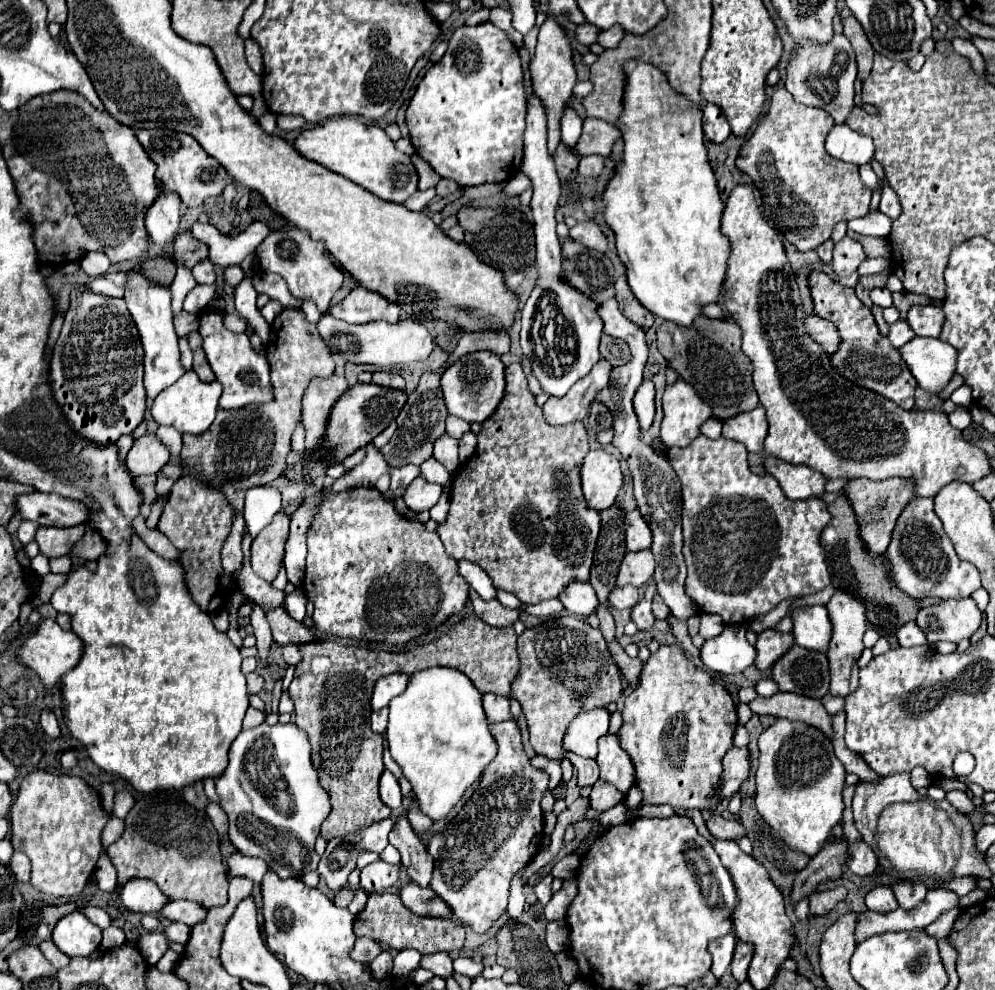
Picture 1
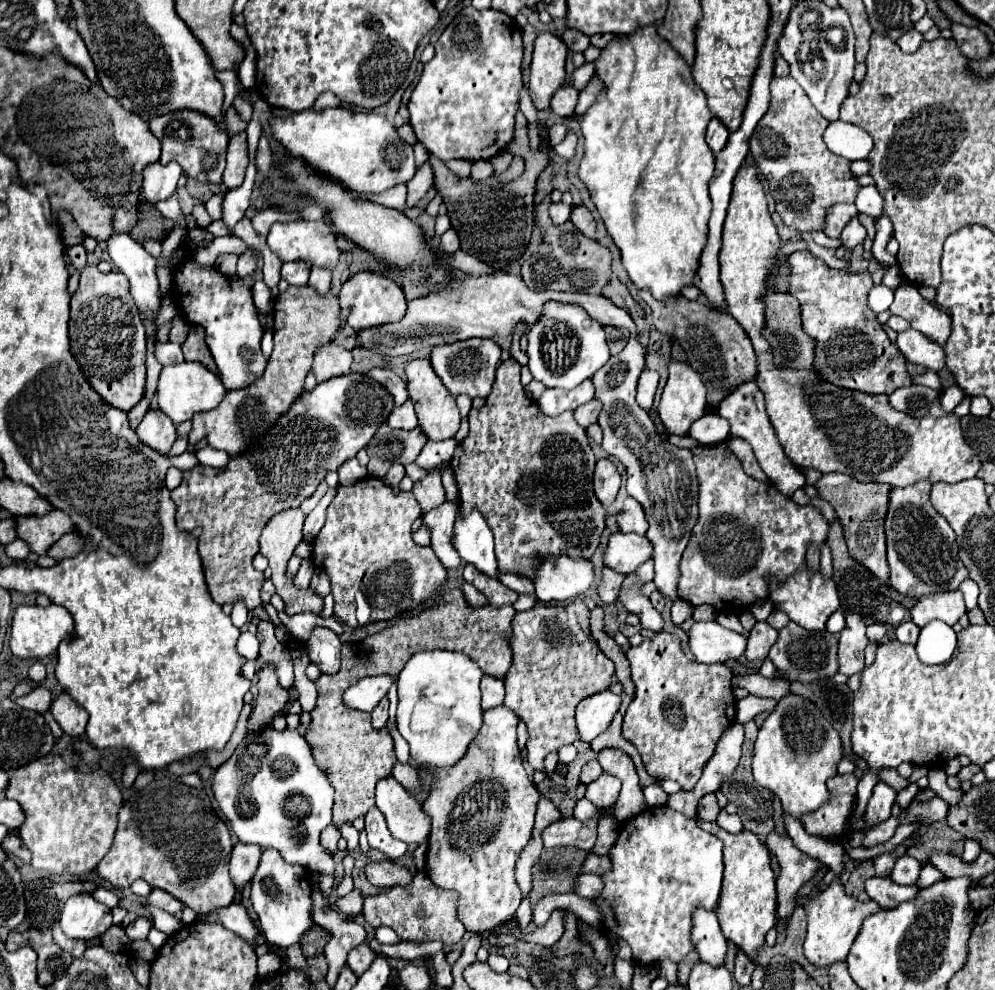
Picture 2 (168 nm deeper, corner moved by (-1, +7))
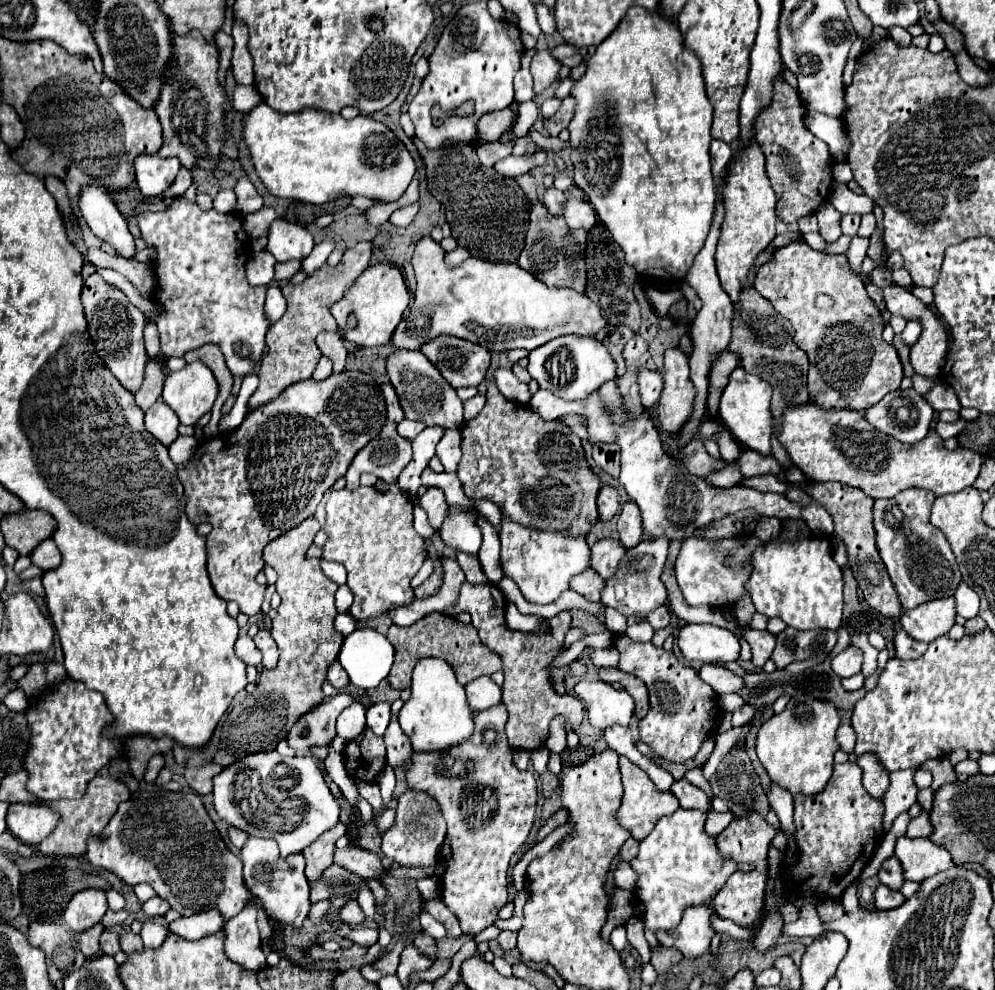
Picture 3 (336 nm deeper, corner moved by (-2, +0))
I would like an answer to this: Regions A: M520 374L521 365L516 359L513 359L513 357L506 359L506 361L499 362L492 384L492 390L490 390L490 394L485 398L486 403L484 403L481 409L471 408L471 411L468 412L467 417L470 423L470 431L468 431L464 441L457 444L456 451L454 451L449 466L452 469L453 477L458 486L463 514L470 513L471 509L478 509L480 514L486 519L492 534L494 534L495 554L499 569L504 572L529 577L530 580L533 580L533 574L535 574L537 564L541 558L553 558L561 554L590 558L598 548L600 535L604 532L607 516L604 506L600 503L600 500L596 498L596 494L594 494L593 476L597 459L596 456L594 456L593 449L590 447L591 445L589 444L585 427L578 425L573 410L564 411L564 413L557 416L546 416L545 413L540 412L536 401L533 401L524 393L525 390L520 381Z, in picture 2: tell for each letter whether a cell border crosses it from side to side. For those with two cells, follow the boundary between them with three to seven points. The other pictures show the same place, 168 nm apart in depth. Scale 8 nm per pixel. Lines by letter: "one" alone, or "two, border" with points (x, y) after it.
A: one

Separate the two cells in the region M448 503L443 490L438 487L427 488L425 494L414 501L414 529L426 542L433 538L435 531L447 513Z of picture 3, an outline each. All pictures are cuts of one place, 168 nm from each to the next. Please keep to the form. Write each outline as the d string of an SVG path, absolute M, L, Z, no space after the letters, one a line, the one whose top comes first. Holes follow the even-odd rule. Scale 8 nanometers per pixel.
M438 487L427 488L425 494L417 499L422 510L427 513L428 523L438 531L447 513L448 503L443 490Z
M414 501L414 529L418 536L421 536L426 542L429 542L433 538L435 531L433 527L428 523L427 513L422 510L418 501Z

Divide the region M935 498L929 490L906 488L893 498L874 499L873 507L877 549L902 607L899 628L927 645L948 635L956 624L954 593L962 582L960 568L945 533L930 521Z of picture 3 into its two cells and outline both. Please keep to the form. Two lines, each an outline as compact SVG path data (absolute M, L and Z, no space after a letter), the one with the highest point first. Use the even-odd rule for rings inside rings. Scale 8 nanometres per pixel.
M906 488L893 498L874 499L873 513L877 549L886 566L886 572L889 573L891 583L897 591L902 611L931 600L954 596L956 588L962 582L960 568L945 533L933 526L930 521L930 511L935 498L935 494L929 490Z
M954 596L925 602L915 608L902 611L899 628L909 633L914 640L929 644L948 635L955 622L957 606Z

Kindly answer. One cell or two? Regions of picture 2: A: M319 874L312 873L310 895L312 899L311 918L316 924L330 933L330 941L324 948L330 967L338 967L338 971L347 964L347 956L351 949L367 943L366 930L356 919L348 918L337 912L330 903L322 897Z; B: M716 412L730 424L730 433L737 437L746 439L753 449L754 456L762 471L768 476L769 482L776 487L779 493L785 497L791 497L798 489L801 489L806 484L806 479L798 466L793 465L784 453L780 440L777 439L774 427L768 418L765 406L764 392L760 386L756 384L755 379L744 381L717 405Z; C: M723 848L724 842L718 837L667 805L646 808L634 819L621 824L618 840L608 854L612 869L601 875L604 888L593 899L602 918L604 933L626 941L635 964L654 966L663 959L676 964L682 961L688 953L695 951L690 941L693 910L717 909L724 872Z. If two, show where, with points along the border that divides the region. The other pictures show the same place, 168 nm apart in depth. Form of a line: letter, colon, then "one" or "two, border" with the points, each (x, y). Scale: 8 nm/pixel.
A: one
B: one
C: one

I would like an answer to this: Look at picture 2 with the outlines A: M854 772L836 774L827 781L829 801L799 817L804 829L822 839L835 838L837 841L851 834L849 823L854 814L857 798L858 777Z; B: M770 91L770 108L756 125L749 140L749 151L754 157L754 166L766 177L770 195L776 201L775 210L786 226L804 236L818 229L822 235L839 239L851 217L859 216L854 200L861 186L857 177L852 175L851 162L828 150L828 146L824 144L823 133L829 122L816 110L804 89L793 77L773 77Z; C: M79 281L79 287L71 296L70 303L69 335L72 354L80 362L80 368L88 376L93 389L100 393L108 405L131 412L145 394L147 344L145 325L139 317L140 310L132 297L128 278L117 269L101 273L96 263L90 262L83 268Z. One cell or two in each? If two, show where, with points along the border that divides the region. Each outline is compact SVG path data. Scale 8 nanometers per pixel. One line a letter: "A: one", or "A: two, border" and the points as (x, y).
A: one
B: two, border (853, 204), (851, 202), (833, 204), (825, 212), (821, 230)
C: one

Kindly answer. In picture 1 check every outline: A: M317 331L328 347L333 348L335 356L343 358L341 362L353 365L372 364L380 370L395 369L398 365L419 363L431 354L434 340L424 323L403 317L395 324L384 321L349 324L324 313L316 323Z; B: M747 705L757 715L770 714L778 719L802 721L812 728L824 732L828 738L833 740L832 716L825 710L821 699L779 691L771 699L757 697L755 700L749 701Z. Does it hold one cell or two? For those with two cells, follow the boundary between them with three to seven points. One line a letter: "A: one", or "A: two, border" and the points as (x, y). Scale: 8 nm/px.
A: one
B: one

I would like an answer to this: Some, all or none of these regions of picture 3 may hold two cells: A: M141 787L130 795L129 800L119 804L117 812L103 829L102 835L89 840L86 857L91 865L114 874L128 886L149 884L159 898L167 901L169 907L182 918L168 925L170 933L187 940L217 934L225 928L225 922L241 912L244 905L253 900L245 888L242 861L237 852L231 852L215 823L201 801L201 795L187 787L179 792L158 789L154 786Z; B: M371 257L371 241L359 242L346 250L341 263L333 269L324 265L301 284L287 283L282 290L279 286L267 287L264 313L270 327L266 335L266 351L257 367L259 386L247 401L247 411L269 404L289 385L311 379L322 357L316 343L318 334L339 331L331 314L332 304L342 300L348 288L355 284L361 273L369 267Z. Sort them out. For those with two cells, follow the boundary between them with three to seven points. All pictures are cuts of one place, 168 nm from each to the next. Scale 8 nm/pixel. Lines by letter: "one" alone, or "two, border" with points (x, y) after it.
A: two, border (182, 917), (205, 911), (209, 908), (215, 908), (226, 919)
B: two, border (282, 290), (281, 293), (286, 303), (286, 309), (278, 320), (270, 325)

